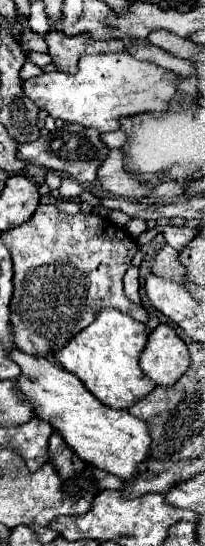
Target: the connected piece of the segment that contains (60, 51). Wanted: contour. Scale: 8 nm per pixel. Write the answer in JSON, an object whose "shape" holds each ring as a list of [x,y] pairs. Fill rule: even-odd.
{"shape":[[[53,30],[45,36],[49,46],[49,54],[53,58],[53,66],[59,72],[73,74],[77,70],[77,62],[83,54],[111,54],[125,48],[123,40],[95,40],[89,34],[65,36],[59,30]]]}

